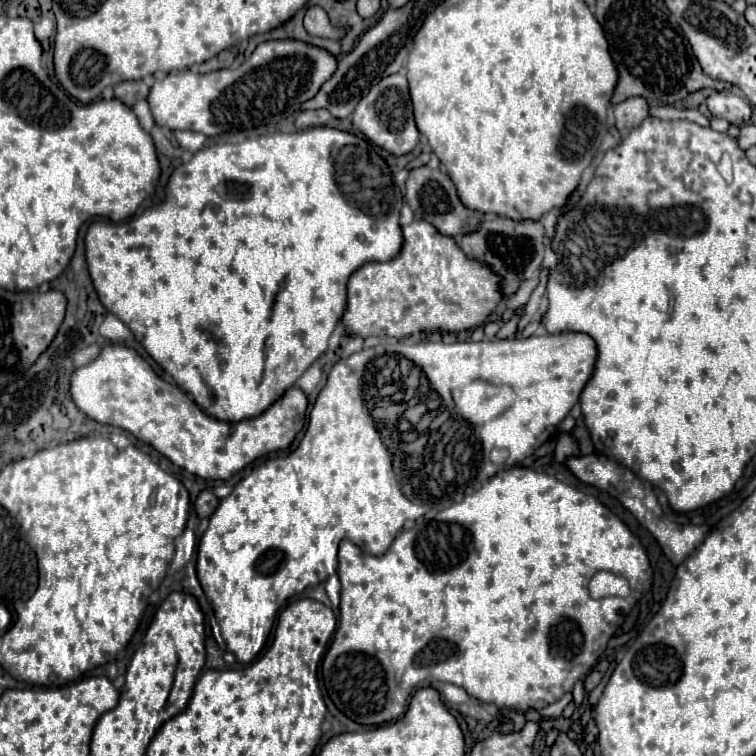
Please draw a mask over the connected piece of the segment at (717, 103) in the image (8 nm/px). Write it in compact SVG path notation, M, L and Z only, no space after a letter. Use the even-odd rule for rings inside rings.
M712 94L706 100L708 110L712 116L724 118L730 124L736 124L738 128L746 126L752 116L752 106L748 104L746 98L736 96L736 94Z

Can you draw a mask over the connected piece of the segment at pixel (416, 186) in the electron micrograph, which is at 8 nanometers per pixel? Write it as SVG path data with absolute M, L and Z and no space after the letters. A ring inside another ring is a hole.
M420 166L420 168L410 170L408 180L406 180L406 202L410 204L416 218L428 220L446 236L468 234L482 220L482 216L476 210L470 210L460 202L460 198L456 194L456 186L452 184L450 176L446 172L442 172L440 168L434 170L430 166Z

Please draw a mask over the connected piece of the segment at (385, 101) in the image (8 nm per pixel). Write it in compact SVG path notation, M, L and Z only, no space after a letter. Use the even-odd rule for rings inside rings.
M392 74L380 80L364 100L356 106L352 114L352 124L374 144L382 146L384 150L392 154L406 154L410 152L420 138L420 132L414 122L414 112L412 112L412 100L410 100L410 90L408 90L408 80L404 74Z

